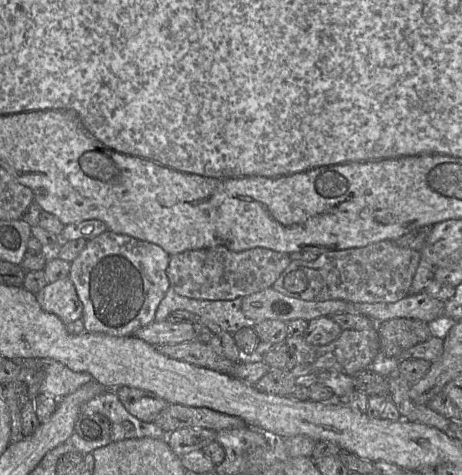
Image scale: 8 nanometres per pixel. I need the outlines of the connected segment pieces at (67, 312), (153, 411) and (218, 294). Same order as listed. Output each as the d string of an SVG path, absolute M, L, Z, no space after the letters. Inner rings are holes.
M70 277L47 283L35 295L41 308L56 315L65 325L82 318L83 304Z
M129 386L113 389L125 409L144 422L153 422L155 417L169 404L152 392Z
M217 246L171 255L167 276L170 287L181 296L197 300L234 300L272 287L291 261L289 254L267 248L234 252Z

